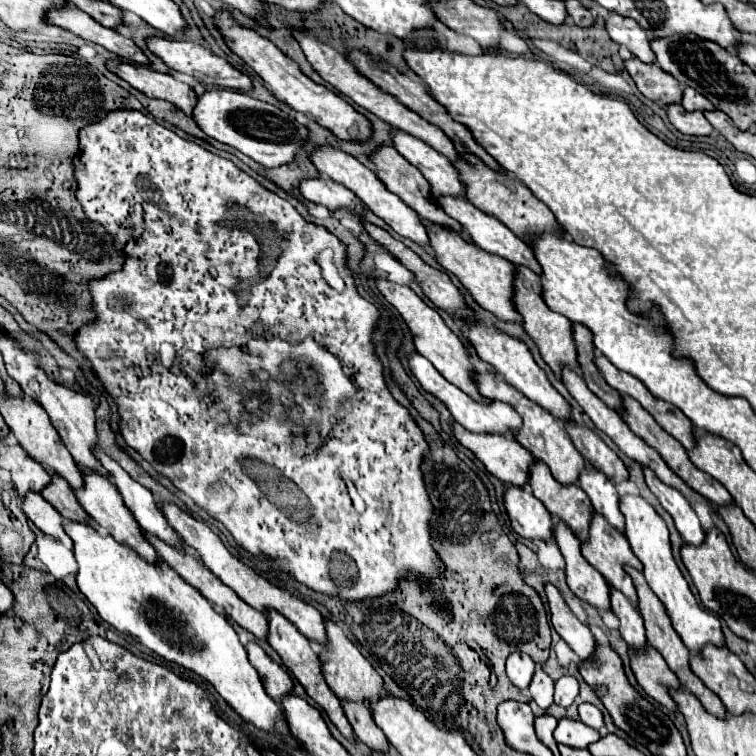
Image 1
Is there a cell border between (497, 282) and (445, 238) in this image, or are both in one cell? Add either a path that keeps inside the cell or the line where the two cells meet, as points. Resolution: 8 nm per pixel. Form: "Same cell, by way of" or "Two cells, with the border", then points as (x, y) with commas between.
Same cell, by way of (470, 264)

